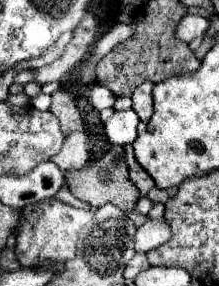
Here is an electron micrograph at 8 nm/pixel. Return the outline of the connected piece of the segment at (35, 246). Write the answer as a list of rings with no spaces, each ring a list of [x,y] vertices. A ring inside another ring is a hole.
[[[46,199],[42,203],[38,203],[22,219],[22,227],[20,227],[20,233],[16,239],[16,259],[20,261],[22,267],[38,267],[44,261],[64,263],[68,259],[74,259],[78,233],[88,221],[92,221],[92,217],[94,217],[94,211],[76,209],[58,199]]]

